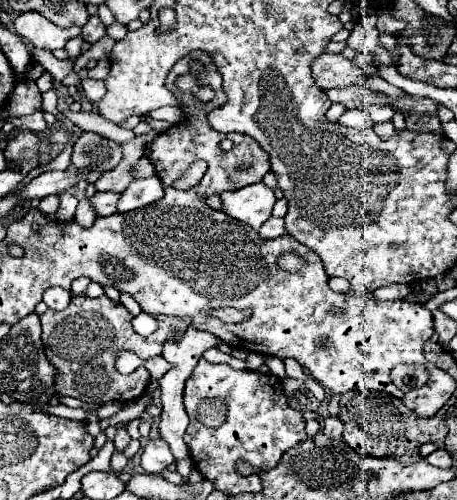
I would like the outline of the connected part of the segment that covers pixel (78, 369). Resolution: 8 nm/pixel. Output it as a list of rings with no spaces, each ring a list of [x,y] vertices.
[[[105,294],[99,298],[87,298],[87,296],[73,296],[71,304],[61,310],[47,310],[41,316],[41,328],[43,328],[43,344],[45,354],[49,362],[59,370],[57,376],[57,392],[61,396],[71,396],[81,402],[129,402],[139,398],[145,392],[145,386],[149,382],[149,372],[145,366],[139,366],[131,372],[131,376],[121,376],[113,362],[121,350],[135,352],[141,360],[149,360],[153,356],[161,356],[163,344],[169,340],[179,340],[185,330],[189,328],[191,320],[179,318],[179,316],[157,316],[159,328],[151,336],[139,336],[131,326],[131,312],[119,304],[109,300]]]

